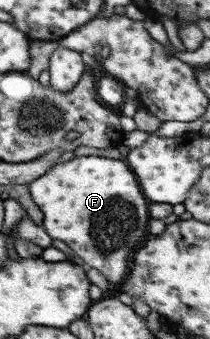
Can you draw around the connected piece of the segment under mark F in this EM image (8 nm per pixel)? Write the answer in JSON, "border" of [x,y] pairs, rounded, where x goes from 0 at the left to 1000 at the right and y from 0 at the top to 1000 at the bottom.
{"border":[[[371,460],[252,487],[205,519],[133,546],[162,599],[205,625],[200,673],[248,705],[295,708],[343,743],[390,761],[424,791],[457,791],[524,835],[581,841],[586,814],[619,799],[614,749],[700,708],[710,622],[671,572],[643,513],[576,472],[481,460]]]}

